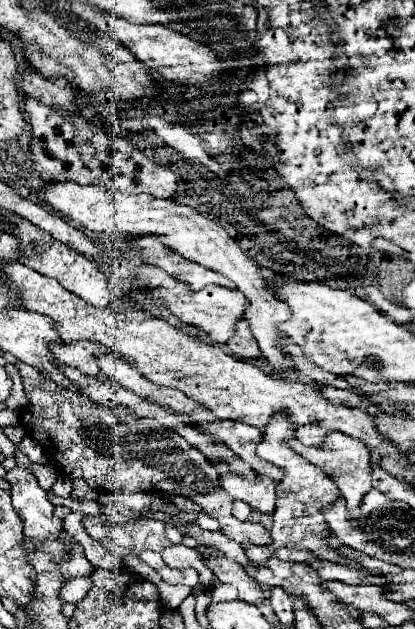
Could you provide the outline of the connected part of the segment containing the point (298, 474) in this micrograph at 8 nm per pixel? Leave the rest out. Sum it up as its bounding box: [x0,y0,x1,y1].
[244,411,366,571]

